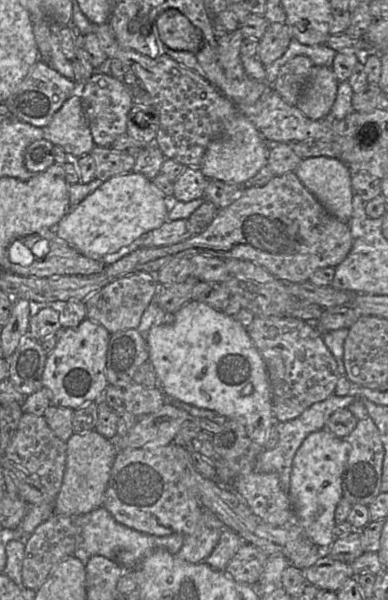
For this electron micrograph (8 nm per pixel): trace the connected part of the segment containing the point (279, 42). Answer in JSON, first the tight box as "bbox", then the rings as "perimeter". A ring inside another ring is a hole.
{"bbox":[256,23,292,65],"perimeter":[[[271,23],[259,40],[256,57],[269,65],[281,57],[289,46],[292,35],[286,23]]]}

